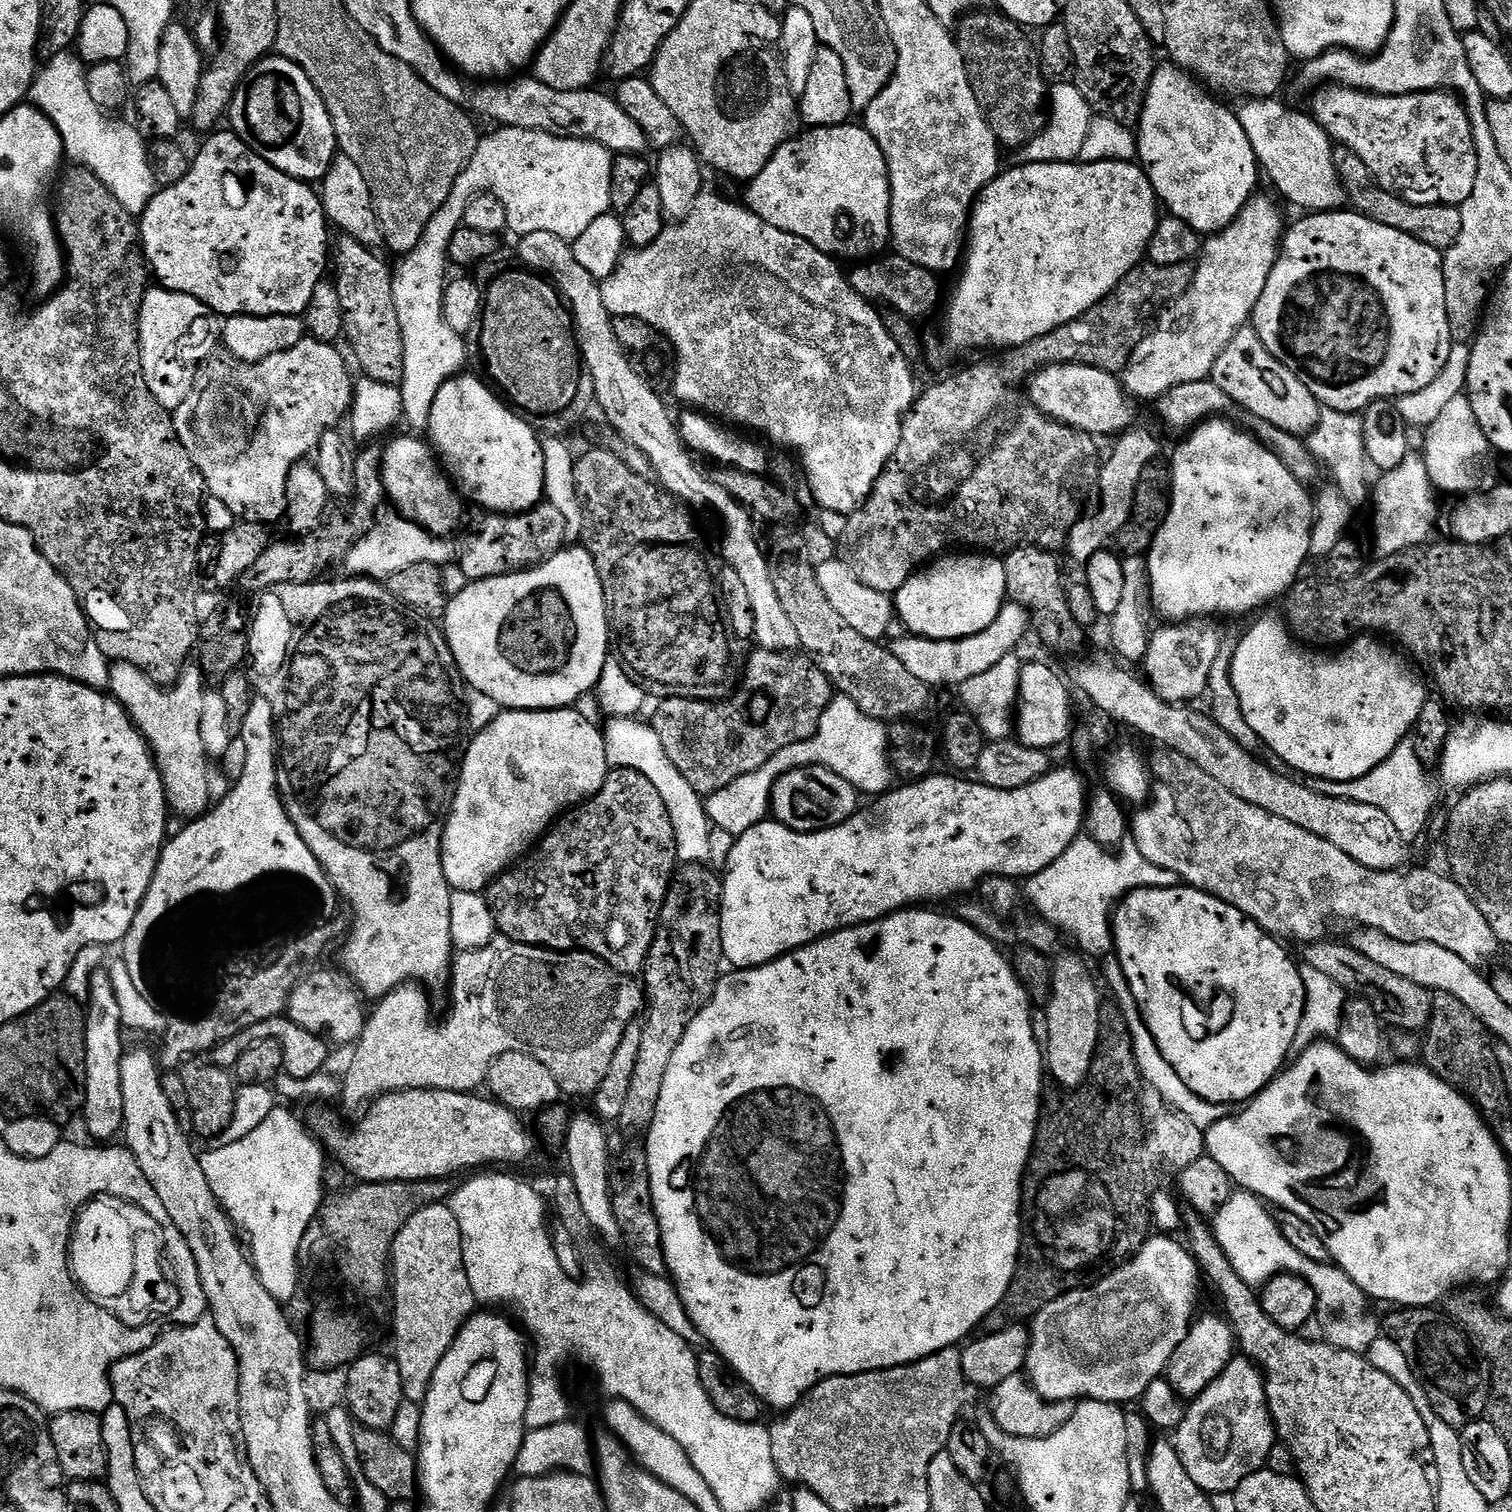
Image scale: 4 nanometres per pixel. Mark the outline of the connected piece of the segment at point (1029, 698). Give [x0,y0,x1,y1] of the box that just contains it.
[1014,663,1073,750]

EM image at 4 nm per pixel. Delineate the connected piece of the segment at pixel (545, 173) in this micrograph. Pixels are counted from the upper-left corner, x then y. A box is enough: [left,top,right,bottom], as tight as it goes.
[392,127,613,429]

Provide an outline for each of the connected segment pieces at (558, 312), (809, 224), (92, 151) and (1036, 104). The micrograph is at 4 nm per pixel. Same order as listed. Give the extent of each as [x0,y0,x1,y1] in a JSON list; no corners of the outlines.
[[479,270,582,418],[747,123,891,262],[31,51,158,218],[954,10,1046,149]]

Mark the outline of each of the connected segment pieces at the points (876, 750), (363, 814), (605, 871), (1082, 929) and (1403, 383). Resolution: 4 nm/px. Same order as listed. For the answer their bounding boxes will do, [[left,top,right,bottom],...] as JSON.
[[707,694,894,837],[248,578,470,1002],[486,768,676,977],[1022,834,1177,957],[1250,210,1454,414]]

